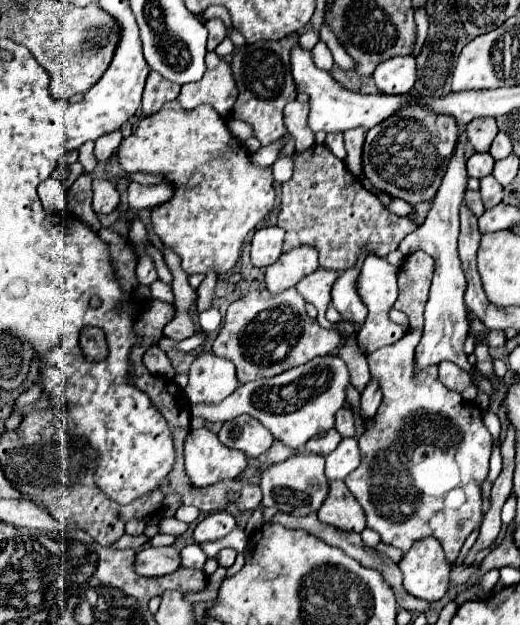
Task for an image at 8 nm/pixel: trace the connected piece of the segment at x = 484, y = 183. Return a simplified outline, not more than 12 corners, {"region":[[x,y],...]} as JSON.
{"region":[[493,176],[481,178],[481,198],[487,210],[503,200],[503,186]]}

